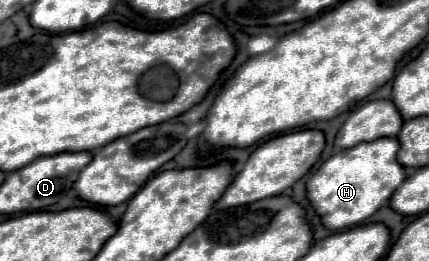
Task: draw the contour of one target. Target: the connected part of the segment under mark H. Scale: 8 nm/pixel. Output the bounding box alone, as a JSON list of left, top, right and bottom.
[308,138,406,230]

